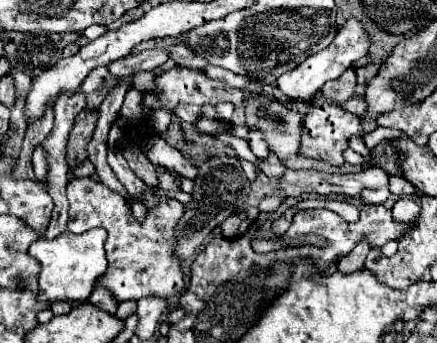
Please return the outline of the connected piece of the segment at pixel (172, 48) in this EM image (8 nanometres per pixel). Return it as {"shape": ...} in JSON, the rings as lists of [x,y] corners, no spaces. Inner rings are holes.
{"shape":[[[166,37],[166,39],[154,39],[154,41],[146,41],[142,45],[136,47],[138,49],[168,49],[170,57],[176,61],[176,65],[184,65],[184,67],[196,67],[196,69],[204,69],[208,65],[208,61],[202,55],[196,55],[192,49],[188,49],[184,43],[178,41],[178,37]]]}

